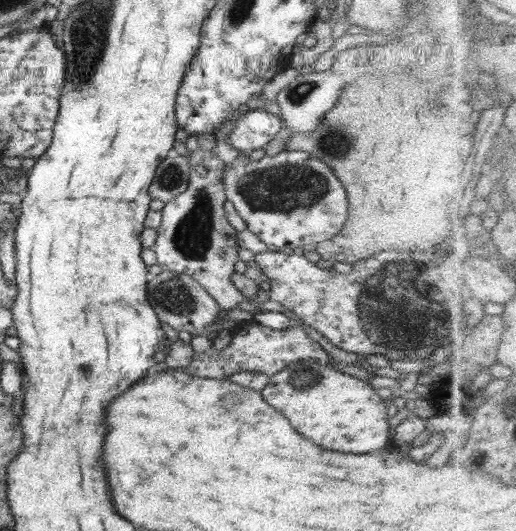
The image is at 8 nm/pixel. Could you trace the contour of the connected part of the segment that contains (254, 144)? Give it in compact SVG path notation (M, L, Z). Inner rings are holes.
M249 110L243 115L236 113L226 118L226 121L235 120L235 129L225 141L240 151L252 152L263 148L281 130L281 118L266 110Z

